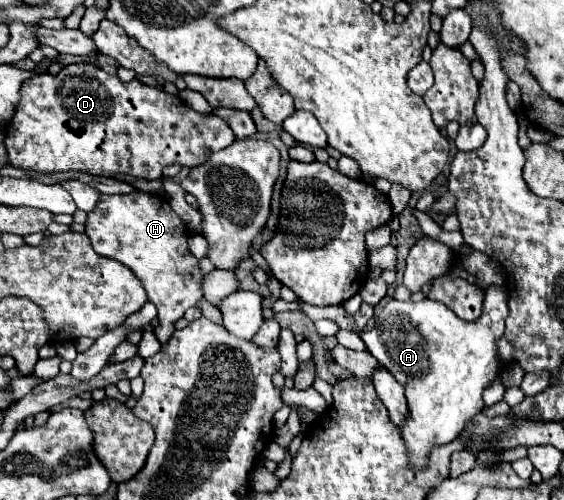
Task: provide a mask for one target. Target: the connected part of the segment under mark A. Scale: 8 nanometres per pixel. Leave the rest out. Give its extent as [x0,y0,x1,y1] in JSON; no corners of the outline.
[360,286,508,468]

